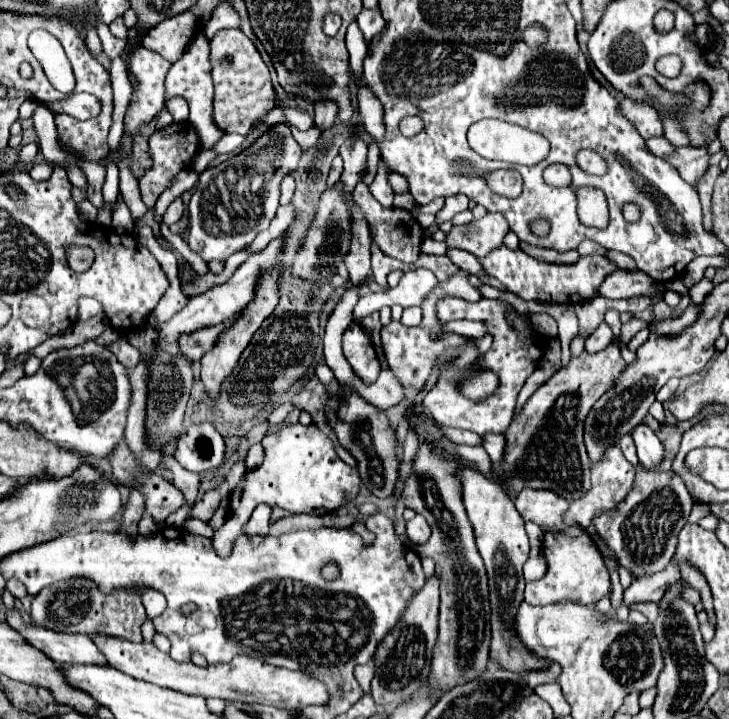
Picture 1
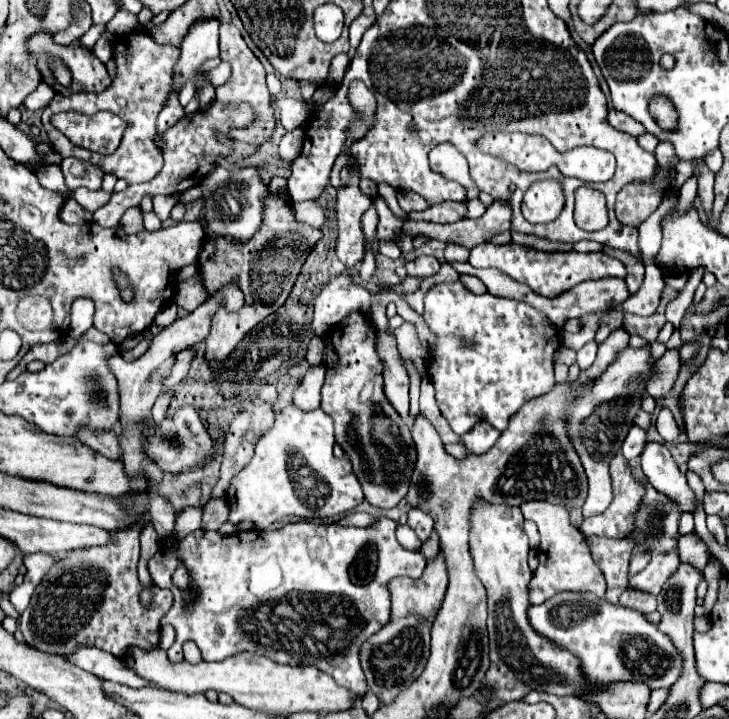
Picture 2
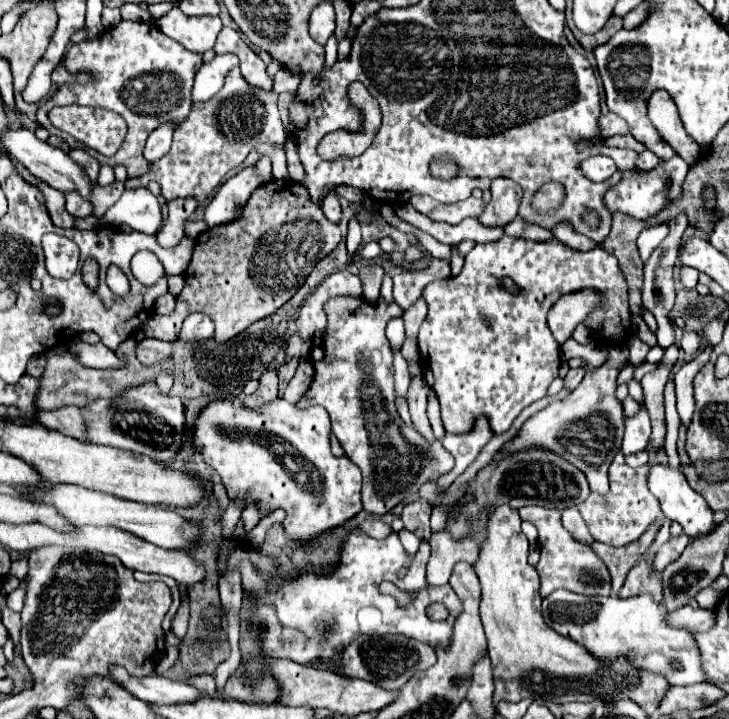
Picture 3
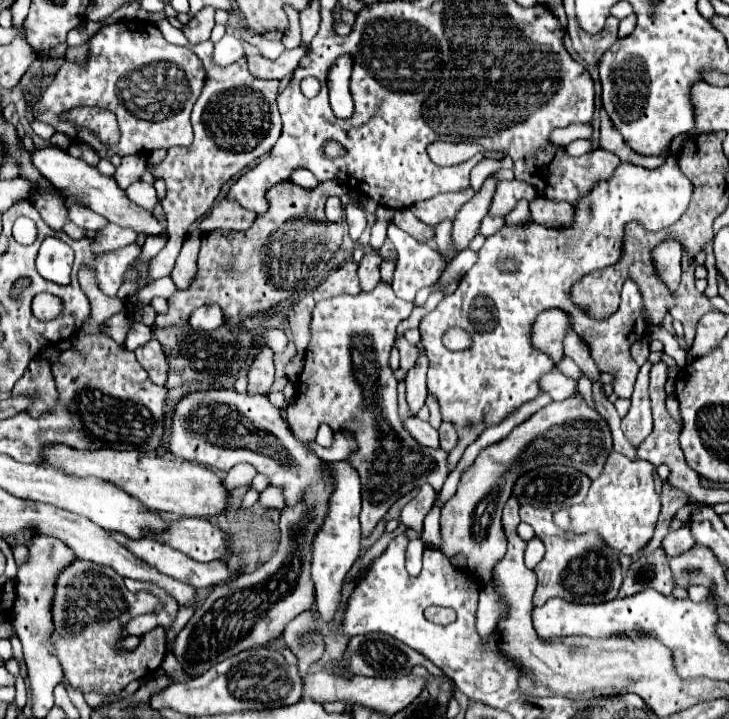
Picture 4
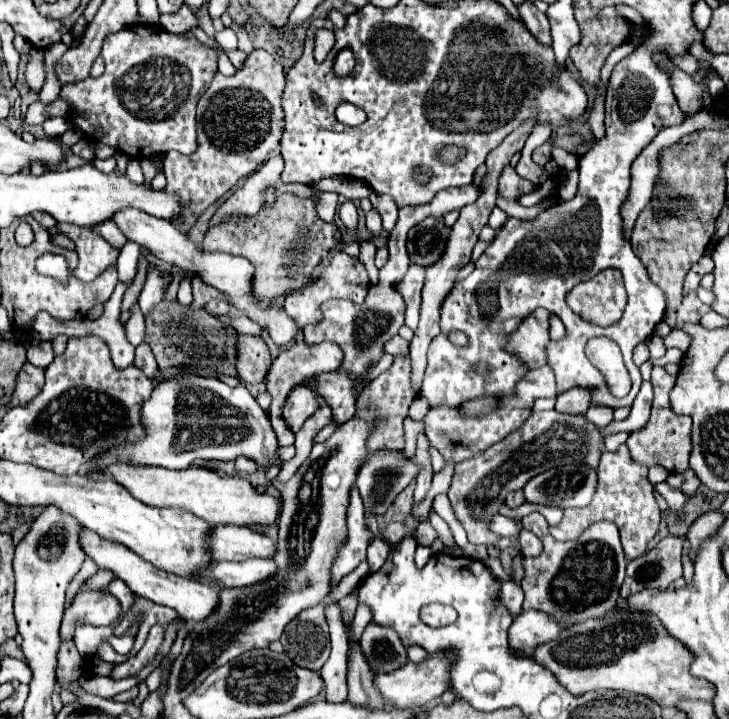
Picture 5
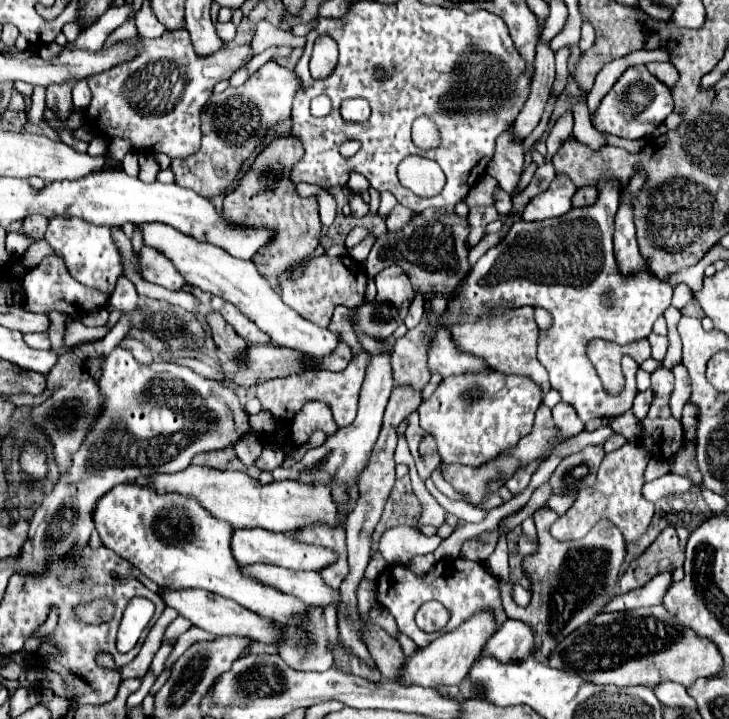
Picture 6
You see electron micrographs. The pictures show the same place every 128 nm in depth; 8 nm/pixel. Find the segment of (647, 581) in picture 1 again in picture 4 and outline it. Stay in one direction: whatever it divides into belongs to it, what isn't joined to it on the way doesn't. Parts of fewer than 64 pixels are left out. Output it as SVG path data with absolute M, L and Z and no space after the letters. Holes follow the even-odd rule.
M682 526L682 528L676 530L676 532L670 532L670 534L664 538L664 542L662 542L668 558L678 556L678 554L684 554L684 552L690 550L694 544L696 544L696 542L692 540L692 532L690 532L688 526Z

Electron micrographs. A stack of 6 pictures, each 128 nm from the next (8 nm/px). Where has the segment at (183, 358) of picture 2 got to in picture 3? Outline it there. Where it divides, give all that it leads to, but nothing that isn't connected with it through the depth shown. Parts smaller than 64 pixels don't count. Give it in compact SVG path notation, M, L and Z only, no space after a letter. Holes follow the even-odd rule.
M130 336L122 342L115 350L115 354L120 358L127 360L128 366L123 368L109 368L109 369L94 369L80 366L80 364L73 359L70 352L58 352L58 350L50 350L46 352L46 372L40 378L40 396L36 396L36 404L40 404L40 410L52 410L52 408L60 408L64 405L76 405L78 407L85 406L92 400L98 398L112 398L116 396L120 390L124 388L132 388L142 384L146 381L156 381L158 375L167 371L172 373L174 371L174 360L169 358L166 361L155 364L150 367L142 366L134 356L134 347L137 342L134 336Z

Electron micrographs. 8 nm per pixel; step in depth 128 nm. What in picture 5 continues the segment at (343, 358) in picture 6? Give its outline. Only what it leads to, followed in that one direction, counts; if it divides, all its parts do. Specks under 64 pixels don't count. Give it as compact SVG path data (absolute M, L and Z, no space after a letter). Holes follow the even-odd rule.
M296 342L292 348L282 350L272 360L272 366L270 366L264 382L266 382L266 392L272 396L270 416L272 416L272 428L274 428L276 438L278 438L278 446L290 446L290 444L294 444L294 434L290 432L290 428L282 420L282 406L284 406L284 400L286 400L286 394L290 392L290 388L296 386L300 380L312 376L312 374L326 372L326 370L338 370L340 364L342 364L342 358L344 358L344 354L340 352L340 346L336 342L320 342L320 344Z

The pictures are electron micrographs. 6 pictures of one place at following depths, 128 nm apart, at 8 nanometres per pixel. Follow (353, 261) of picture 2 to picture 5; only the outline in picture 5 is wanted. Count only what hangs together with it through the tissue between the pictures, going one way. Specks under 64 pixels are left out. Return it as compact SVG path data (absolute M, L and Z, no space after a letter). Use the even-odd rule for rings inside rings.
M346 200L346 202L340 206L338 216L340 216L340 220L344 222L344 226L346 226L348 230L354 230L354 228L358 226L358 210L356 210L356 206L354 206L350 200Z

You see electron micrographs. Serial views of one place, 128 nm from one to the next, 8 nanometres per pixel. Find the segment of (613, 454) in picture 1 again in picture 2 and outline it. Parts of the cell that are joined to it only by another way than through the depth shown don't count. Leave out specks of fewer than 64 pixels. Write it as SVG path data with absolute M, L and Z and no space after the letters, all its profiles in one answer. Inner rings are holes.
M616 454L610 464L614 500L604 514L584 518L580 532L584 536L608 536L608 538L628 538L634 532L636 512L640 510L640 500L644 498L644 484L638 482L628 462L622 454Z

